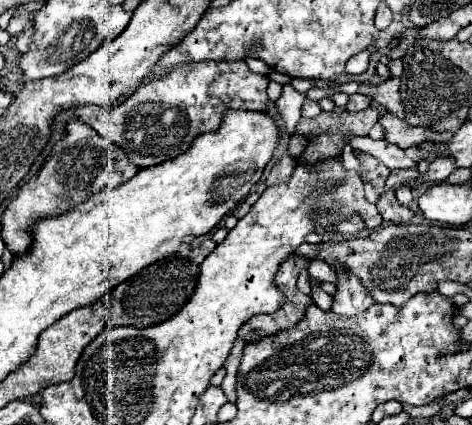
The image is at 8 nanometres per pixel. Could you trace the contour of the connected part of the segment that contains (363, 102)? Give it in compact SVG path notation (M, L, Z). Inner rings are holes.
M352 94L350 100L348 100L348 104L346 104L346 108L348 108L348 110L364 110L364 108L368 108L370 104L372 104L372 98L368 98L368 96L364 96L364 94Z

